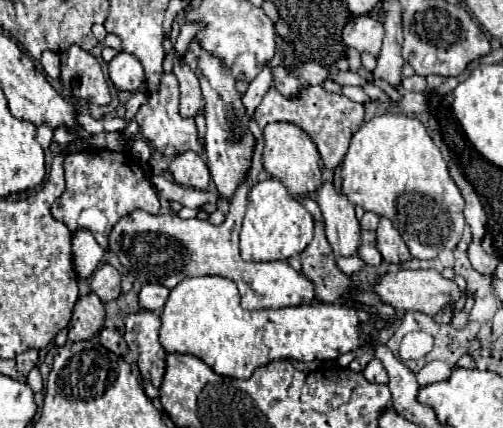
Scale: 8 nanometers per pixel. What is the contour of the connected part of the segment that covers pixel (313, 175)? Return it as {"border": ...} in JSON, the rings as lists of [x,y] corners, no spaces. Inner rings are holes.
{"border":[[[275,122],[267,124],[263,130],[265,136],[265,150],[263,150],[263,168],[269,176],[283,182],[291,198],[299,200],[309,194],[313,194],[323,182],[321,182],[321,168],[319,168],[319,152],[313,140],[303,132],[299,126],[289,122]]]}

